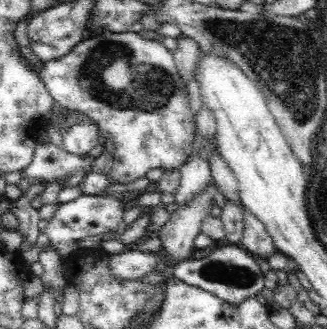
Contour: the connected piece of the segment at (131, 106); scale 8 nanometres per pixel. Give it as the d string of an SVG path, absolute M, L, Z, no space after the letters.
M132 30L125 33L103 33L80 41L70 53L44 63L41 68L35 69L29 60L28 64L42 78L46 90L52 94L53 103L70 107L98 124L100 135L104 138L104 150L97 157L79 156L52 142L38 142L32 161L21 171L22 178L51 182L87 170L88 173L108 174L114 183L132 183L140 177L146 177L150 169L179 169L190 156L197 123L194 122L189 97L186 96L186 84L176 70L173 53L162 43L144 39Z

